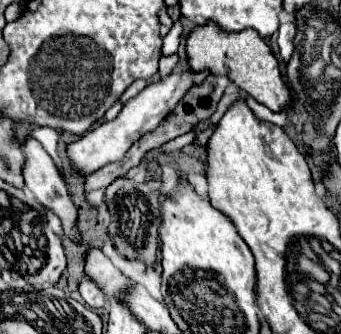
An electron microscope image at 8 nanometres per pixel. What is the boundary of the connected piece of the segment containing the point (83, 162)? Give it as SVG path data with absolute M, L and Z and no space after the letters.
M186 70L186 72L170 74L164 80L148 84L140 94L136 94L134 98L130 98L124 104L124 108L120 110L120 114L112 122L104 122L104 124L92 128L92 130L88 130L76 142L68 144L66 152L68 152L68 160L70 160L72 170L78 172L80 176L88 176L88 174L96 172L98 168L102 168L104 164L110 164L110 162L116 162L116 160L124 158L124 154L140 138L140 134L144 134L148 130L154 130L166 118L166 114L172 112L176 102L180 102L184 90L188 90L188 86L192 86L192 84L200 84L206 76L208 76L208 72L192 74L190 70Z

